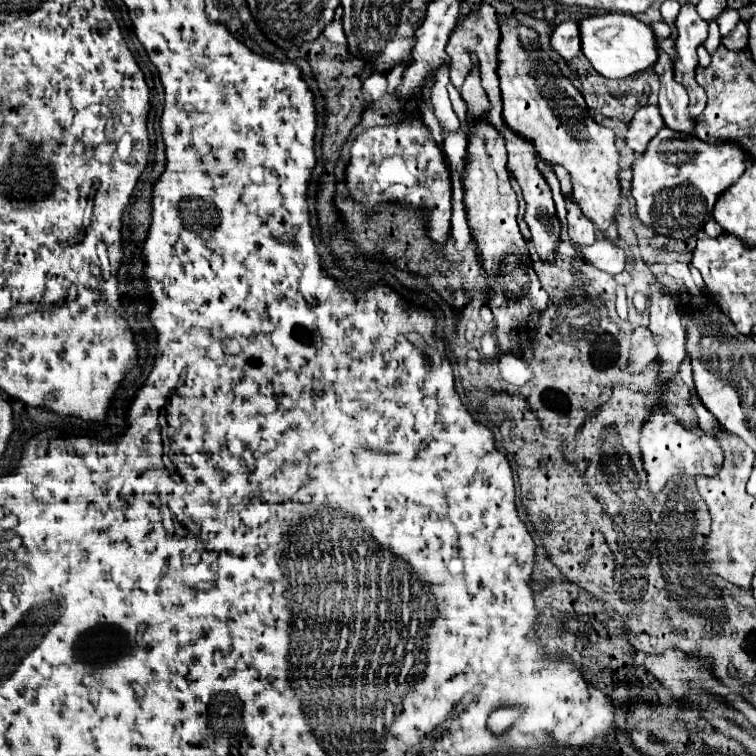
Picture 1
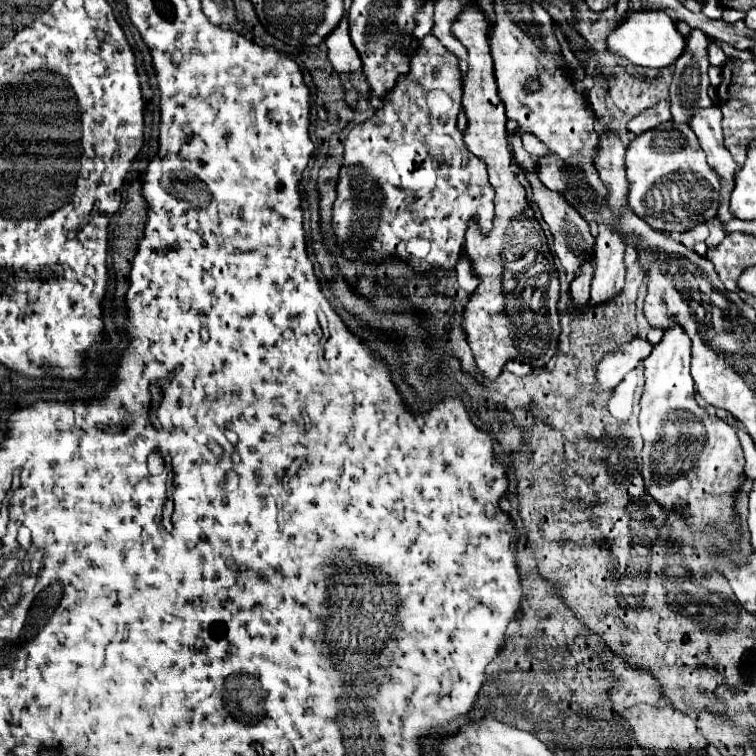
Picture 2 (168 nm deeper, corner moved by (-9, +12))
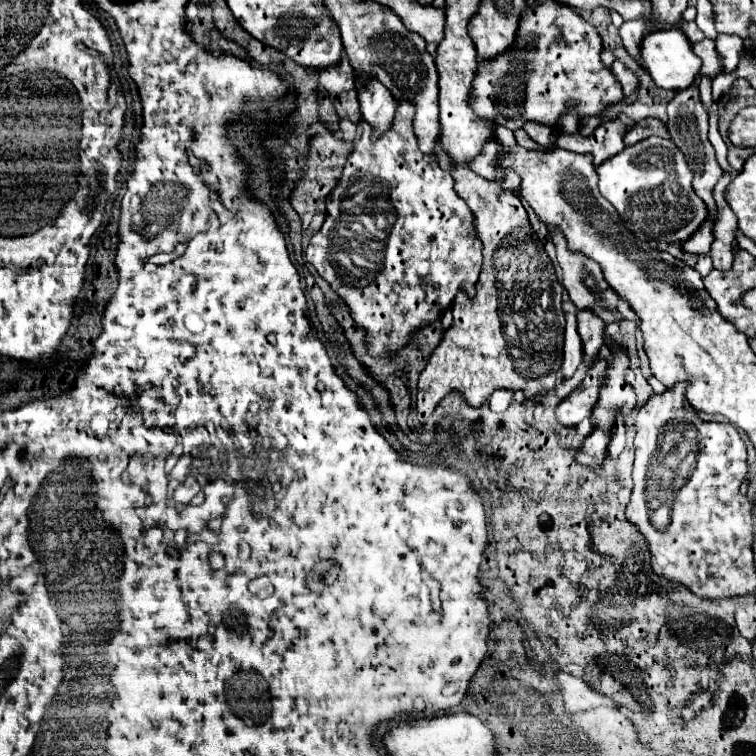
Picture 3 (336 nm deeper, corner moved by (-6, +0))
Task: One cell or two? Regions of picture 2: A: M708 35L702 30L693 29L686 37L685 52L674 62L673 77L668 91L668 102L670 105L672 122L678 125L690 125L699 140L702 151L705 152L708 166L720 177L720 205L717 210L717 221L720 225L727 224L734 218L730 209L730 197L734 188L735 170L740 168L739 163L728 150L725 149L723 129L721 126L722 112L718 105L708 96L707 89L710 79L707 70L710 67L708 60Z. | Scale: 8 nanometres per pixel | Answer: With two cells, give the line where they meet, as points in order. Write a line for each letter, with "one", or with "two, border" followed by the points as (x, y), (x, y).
A: two, border (712, 105), (698, 108), (689, 118), (690, 124)

